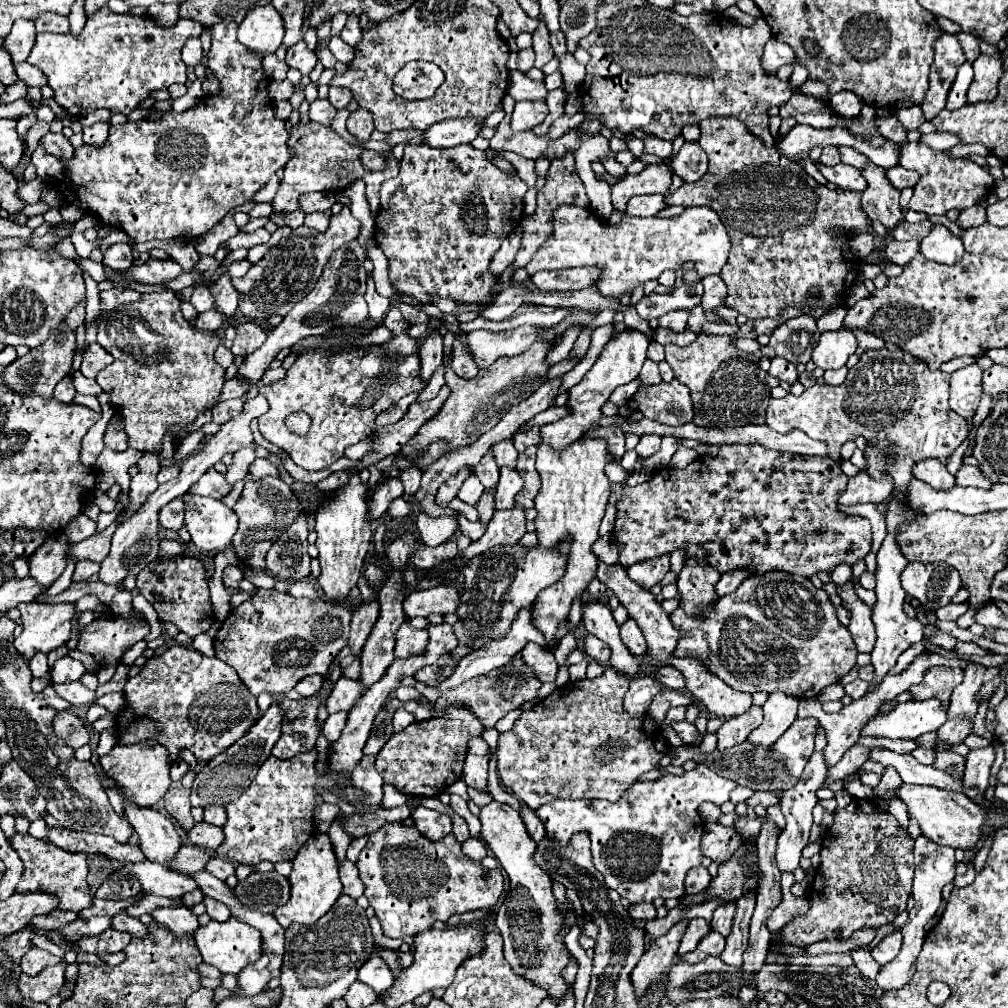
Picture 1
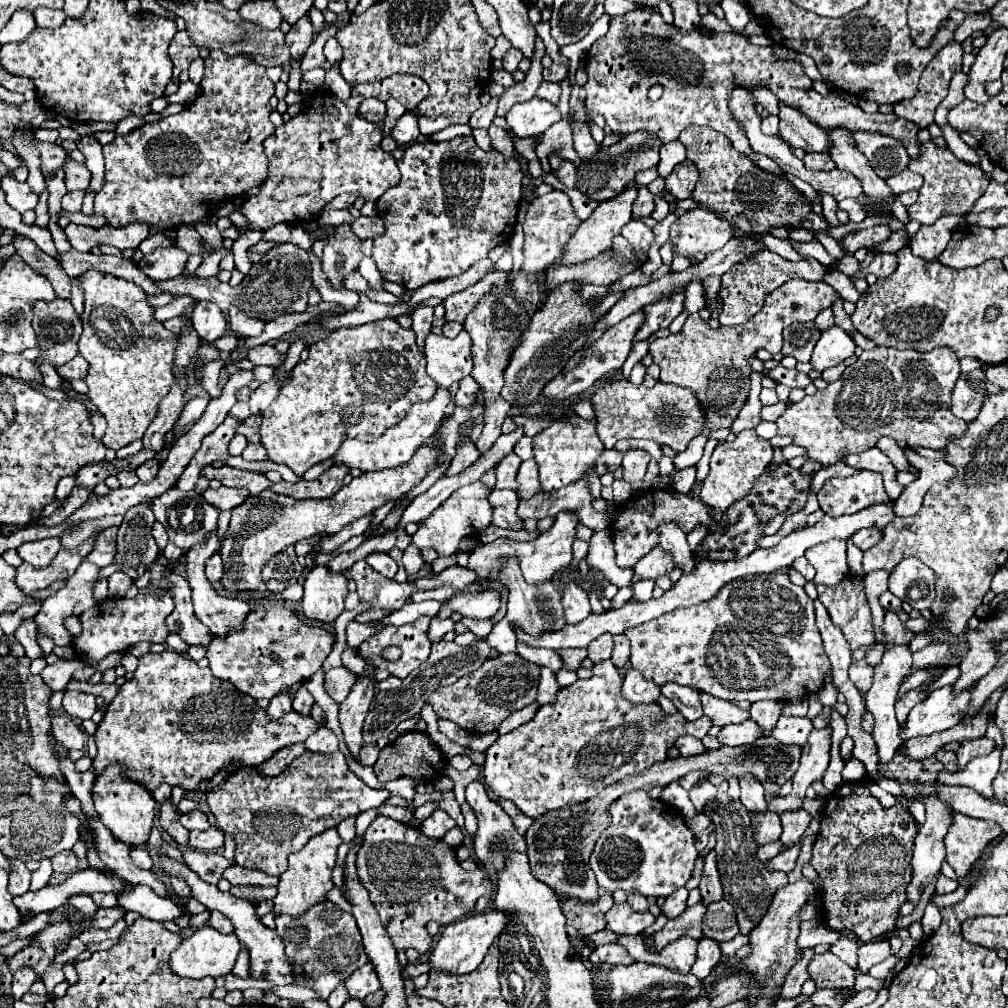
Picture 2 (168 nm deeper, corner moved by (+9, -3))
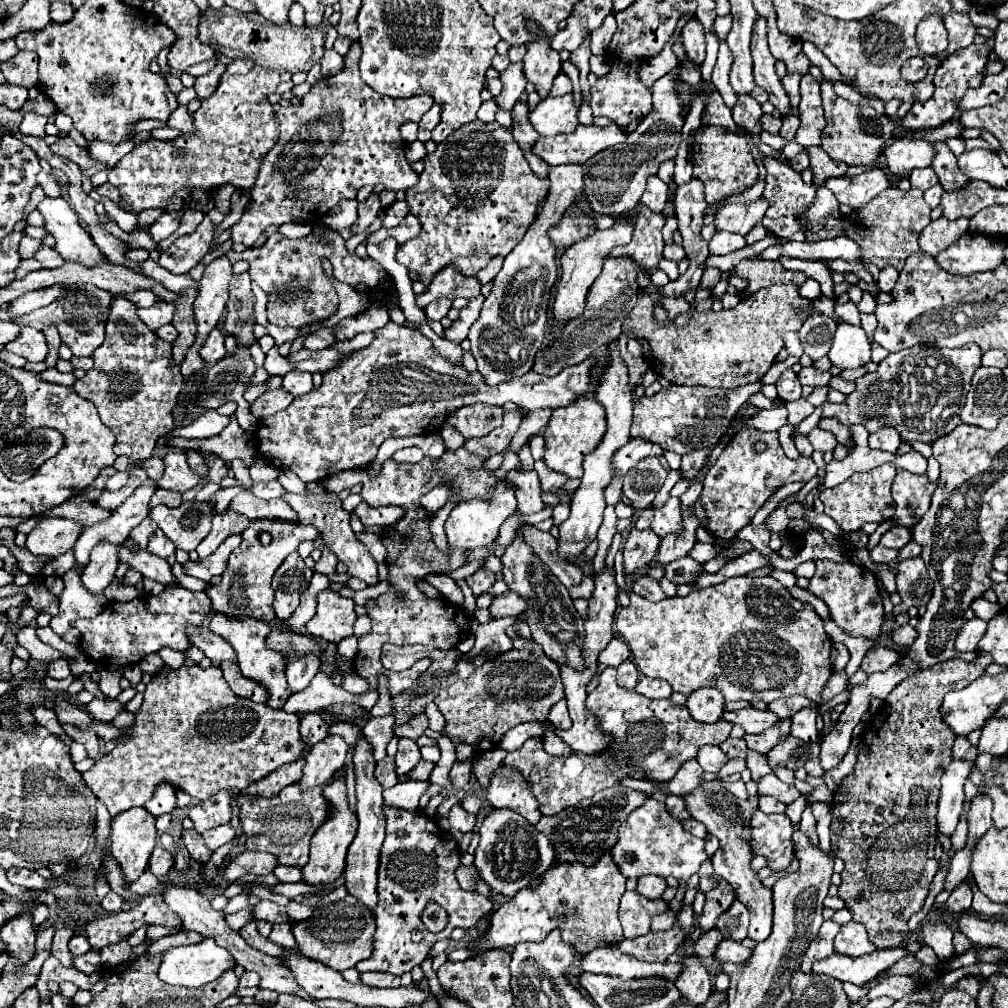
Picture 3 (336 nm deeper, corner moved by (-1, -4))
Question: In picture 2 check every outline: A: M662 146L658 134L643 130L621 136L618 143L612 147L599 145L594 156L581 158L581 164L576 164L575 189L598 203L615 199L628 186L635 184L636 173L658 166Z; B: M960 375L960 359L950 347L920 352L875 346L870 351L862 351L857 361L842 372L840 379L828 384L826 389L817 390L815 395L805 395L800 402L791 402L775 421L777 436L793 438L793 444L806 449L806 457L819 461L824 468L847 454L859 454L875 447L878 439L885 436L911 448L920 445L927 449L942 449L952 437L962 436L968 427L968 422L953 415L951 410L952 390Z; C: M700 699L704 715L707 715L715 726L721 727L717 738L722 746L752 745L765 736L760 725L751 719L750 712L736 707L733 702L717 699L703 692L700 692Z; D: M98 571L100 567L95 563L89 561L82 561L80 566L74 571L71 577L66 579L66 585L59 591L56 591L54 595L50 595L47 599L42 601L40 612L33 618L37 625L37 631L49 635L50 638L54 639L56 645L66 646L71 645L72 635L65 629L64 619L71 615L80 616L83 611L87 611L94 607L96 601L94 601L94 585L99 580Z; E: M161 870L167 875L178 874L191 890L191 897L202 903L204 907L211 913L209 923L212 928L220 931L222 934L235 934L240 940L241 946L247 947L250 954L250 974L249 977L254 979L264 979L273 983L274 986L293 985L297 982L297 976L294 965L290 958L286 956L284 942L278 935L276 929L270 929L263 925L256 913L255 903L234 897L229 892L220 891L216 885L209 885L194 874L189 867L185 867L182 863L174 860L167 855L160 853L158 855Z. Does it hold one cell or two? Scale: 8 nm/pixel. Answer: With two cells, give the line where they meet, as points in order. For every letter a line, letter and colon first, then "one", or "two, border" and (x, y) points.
A: one
B: one
C: two, border (750, 719), (735, 723), (721, 727)
D: one
E: two, border (210, 912), (214, 909), (221, 912), (231, 922), (235, 933)

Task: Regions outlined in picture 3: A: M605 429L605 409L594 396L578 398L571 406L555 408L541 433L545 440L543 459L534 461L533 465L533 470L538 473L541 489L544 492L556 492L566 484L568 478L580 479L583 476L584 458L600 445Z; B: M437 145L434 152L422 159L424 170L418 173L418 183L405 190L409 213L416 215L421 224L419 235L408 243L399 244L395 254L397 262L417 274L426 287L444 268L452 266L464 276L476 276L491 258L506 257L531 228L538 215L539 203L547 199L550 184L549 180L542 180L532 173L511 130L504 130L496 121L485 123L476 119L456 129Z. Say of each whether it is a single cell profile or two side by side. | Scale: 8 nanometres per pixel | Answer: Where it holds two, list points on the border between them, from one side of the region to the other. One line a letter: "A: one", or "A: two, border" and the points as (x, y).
A: two, border (543, 459), (547, 467), (569, 477)
B: one

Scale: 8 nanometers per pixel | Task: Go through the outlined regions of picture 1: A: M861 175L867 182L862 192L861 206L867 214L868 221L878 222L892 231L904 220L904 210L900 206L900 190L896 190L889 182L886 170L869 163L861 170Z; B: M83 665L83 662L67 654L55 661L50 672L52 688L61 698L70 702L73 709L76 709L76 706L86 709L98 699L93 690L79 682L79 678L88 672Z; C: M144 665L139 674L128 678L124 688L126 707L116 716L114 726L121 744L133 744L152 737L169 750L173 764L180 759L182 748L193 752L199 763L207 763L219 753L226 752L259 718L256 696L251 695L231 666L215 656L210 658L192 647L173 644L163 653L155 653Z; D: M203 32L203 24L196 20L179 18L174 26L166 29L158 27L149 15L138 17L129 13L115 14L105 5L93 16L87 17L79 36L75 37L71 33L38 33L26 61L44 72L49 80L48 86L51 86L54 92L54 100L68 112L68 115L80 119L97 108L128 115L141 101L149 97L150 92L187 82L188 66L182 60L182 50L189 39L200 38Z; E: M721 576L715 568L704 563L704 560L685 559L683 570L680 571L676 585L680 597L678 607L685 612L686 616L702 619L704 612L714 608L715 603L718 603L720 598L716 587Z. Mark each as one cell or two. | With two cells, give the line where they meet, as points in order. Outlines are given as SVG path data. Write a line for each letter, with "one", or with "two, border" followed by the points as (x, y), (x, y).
A: one
B: two, border (78, 681), (64, 681), (51, 683)
C: one
D: one
E: one

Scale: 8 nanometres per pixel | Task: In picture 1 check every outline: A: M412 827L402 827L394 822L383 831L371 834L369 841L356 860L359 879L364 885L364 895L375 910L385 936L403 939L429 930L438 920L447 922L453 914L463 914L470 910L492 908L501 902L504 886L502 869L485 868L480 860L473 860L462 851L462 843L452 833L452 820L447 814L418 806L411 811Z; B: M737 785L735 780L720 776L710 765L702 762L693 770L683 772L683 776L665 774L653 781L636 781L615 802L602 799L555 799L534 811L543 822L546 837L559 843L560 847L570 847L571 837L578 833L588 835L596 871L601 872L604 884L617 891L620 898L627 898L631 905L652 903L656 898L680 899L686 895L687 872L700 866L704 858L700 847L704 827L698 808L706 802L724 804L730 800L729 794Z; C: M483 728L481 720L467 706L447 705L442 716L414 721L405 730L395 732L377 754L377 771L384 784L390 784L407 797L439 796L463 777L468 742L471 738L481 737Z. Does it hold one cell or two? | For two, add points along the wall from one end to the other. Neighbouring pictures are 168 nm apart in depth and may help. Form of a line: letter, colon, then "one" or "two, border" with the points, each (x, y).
A: two, border (412, 827), (425, 838), (432, 840), (440, 839), (448, 833), (452, 833)
B: one
C: one

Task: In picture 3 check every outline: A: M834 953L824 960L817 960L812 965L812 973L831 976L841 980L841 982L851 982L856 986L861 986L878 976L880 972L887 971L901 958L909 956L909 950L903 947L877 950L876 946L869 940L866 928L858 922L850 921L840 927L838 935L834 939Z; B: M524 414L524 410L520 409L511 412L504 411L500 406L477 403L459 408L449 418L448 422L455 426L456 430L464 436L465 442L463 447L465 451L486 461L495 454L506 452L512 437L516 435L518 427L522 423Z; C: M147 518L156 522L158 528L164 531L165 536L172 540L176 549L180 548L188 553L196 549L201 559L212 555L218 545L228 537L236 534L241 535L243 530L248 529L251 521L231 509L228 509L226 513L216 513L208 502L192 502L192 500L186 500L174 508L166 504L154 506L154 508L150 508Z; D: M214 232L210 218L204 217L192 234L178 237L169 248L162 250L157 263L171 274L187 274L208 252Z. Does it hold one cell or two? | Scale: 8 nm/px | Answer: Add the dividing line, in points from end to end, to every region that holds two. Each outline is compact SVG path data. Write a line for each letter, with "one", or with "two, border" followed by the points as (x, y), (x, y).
A: two, border (876, 950), (874, 949), (856, 956), (843, 955), (834, 951)
B: two, border (504, 411), (502, 423), (497, 427), (484, 435), (465, 439)
C: two, border (217, 513), (211, 520), (209, 532), (196, 548)
D: one

